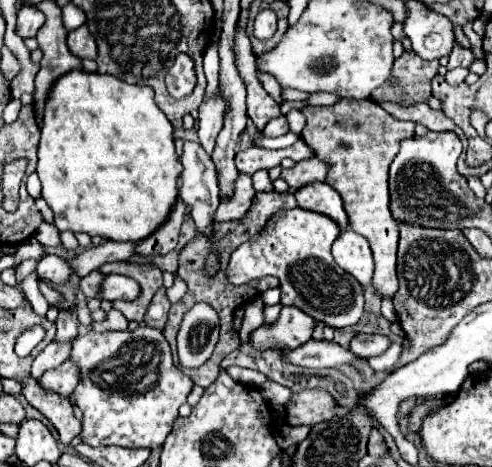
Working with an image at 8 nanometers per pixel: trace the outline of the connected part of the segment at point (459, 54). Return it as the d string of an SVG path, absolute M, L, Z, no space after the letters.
M454 44L454 50L452 50L452 54L450 54L450 62L448 62L448 70L454 70L454 68L458 68L458 66L462 66L462 68L470 68L472 62L474 62L472 52L466 50L466 48L460 48L458 44Z

